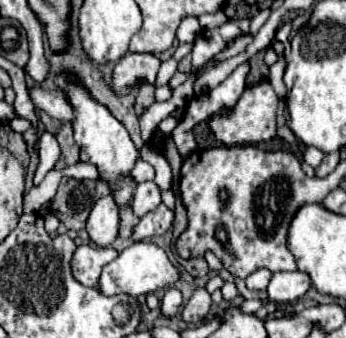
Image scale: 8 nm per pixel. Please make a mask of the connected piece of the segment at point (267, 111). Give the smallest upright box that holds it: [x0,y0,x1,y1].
[209,81,279,145]

